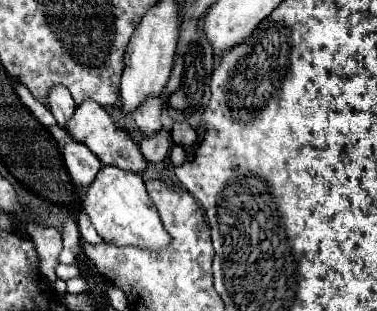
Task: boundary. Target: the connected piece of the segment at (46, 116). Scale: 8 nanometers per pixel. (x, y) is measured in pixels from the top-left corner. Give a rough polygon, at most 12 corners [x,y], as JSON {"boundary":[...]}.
{"boundary":[[16,84],[20,100],[44,126],[54,124],[48,106]]}

